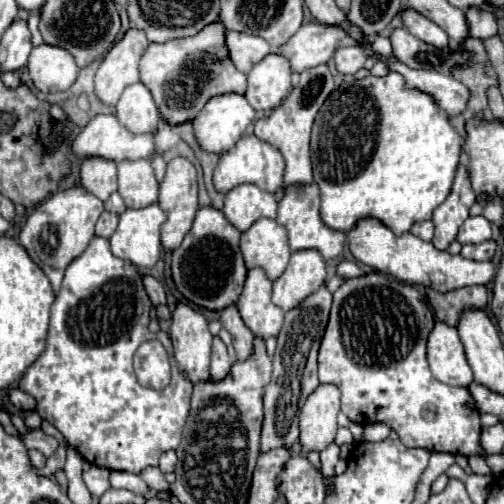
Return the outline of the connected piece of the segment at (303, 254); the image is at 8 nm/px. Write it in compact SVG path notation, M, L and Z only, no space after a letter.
M312 249L294 251L284 275L274 281L272 301L288 311L304 301L312 291L322 287L324 281L326 261L322 259L322 255Z

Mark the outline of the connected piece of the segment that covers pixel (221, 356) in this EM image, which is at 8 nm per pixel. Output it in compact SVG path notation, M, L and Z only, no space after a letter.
M214 337L212 339L212 361L210 361L210 375L220 381L224 379L228 373L230 373L230 357L226 353L226 345L222 343L220 337Z

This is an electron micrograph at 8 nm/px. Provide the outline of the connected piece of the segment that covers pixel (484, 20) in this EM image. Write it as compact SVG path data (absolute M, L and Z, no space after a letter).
M470 7L466 11L466 19L468 19L468 33L470 37L478 37L478 39L488 39L492 35L496 35L498 27L496 27L496 17L488 11L482 11L478 7Z

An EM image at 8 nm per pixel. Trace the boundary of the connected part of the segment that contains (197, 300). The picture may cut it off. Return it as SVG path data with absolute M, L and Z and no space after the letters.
M210 205L198 209L192 229L186 233L182 245L172 253L174 283L190 303L220 311L238 301L248 271L238 249L238 239L240 231L228 223L220 209Z

